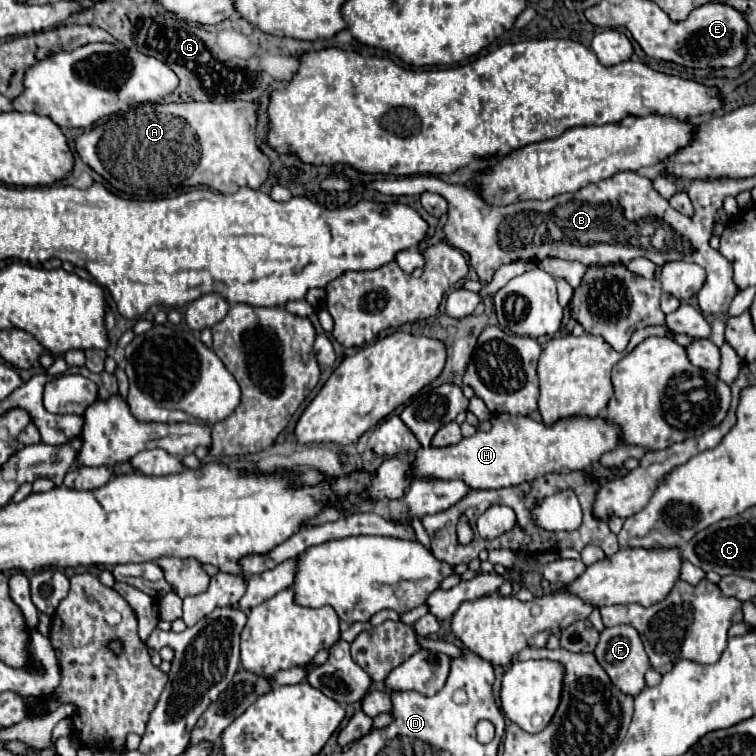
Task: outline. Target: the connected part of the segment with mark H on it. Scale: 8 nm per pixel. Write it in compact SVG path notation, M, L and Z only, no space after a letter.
M497 415L491 419L491 429L487 433L477 431L473 437L461 439L457 445L449 447L421 447L415 453L413 461L413 477L433 475L439 479L461 479L471 489L501 489L525 483L529 479L537 479L547 473L569 473L569 471L585 471L599 463L601 455L613 451L621 441L621 429L601 417L573 415L555 421L553 425L545 425L543 421L533 421L531 417L513 417L513 415Z

